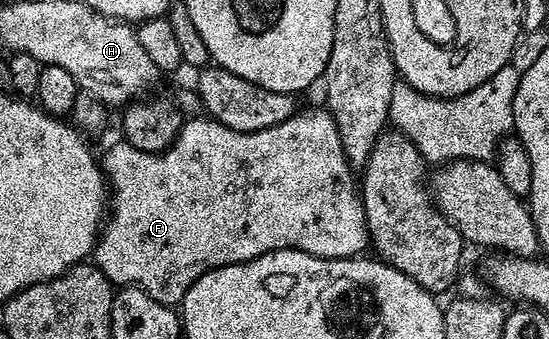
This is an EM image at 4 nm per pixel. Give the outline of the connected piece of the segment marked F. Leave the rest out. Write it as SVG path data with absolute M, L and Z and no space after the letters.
M325 108L299 109L288 120L272 124L272 128L260 128L256 132L236 132L209 116L190 116L183 121L172 145L159 154L140 152L140 148L132 148L132 144L124 140L117 141L100 154L102 173L108 179L108 217L101 227L92 255L93 265L98 266L100 272L104 272L106 279L115 287L135 286L148 292L152 300L165 306L177 307L188 292L188 288L192 288L192 284L196 284L196 280L209 270L231 266L237 262L247 262L273 250L303 250L317 258L352 258L361 255L365 251L362 249L367 249L366 213L362 207L359 187L356 185L356 174L344 156L344 148L340 144L340 132L336 128L334 118Z

